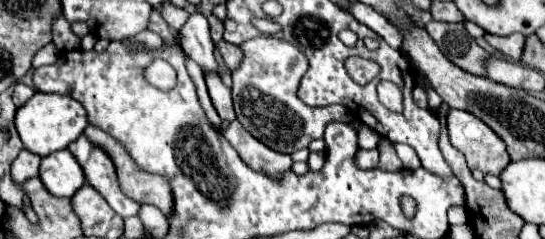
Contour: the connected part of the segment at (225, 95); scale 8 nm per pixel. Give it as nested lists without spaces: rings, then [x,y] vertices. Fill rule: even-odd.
[[[209,73],[205,75],[205,81],[207,81],[207,87],[209,87],[209,95],[211,95],[211,101],[219,113],[219,117],[223,121],[233,121],[235,119],[235,111],[233,111],[233,103],[231,103],[231,89],[225,87],[217,75]]]

